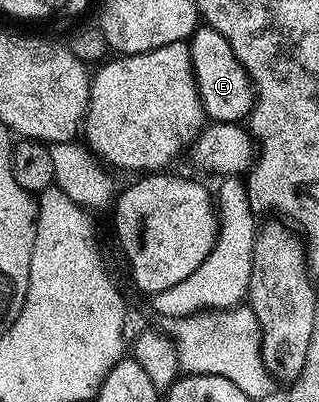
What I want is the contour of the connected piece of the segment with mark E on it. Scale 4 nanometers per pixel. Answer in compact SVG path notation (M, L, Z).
M202 25L190 36L188 42L194 79L198 83L202 110L206 112L207 120L241 124L254 107L254 89L244 65L240 65L236 53L232 53L229 41L220 37L216 29Z

